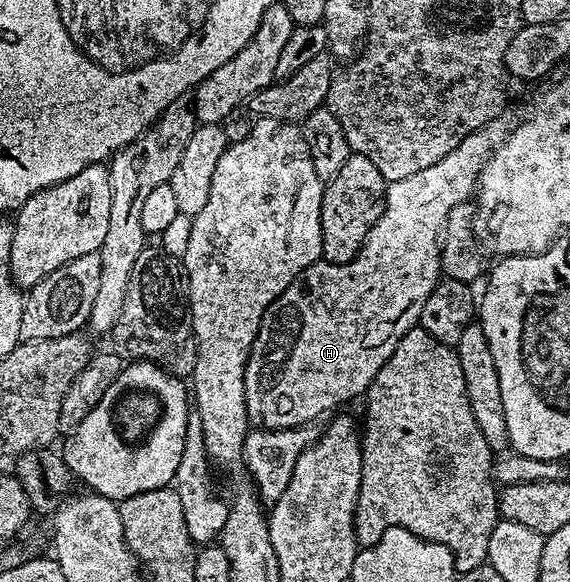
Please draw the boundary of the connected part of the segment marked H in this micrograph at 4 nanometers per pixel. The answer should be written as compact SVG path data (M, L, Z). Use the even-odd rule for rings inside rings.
M503 119L489 122L485 127L473 131L473 135L461 139L459 146L453 151L449 151L449 155L445 155L445 159L439 160L438 163L433 163L433 167L425 167L425 171L417 171L417 175L409 175L405 179L397 179L390 182L387 186L387 198L385 199L385 207L381 211L381 219L377 219L377 223L373 223L365 243L359 248L359 254L344 265L334 265L320 259L314 265L308 267L297 279L293 279L293 283L289 283L289 287L285 287L285 291L281 291L281 295L269 306L261 319L261 327L257 331L257 339L253 339L253 347L249 351L249 359L245 367L245 403L247 404L247 419L252 426L261 429L298 429L307 427L312 424L310 421L317 420L322 413L328 412L327 414L330 414L335 411L330 411L330 409L335 409L338 405L343 405L346 401L353 400L354 397L362 398L366 394L367 388L371 386L373 379L377 375L377 371L381 371L381 367L387 362L389 355L393 355L397 343L401 343L401 339L410 329L419 325L421 307L425 307L425 299L429 299L429 295L441 280L439 250L447 220L458 205L468 204L474 198L483 164L490 159L491 154L499 148L499 144L507 137L509 125L506 125L505 122L506 120Z

